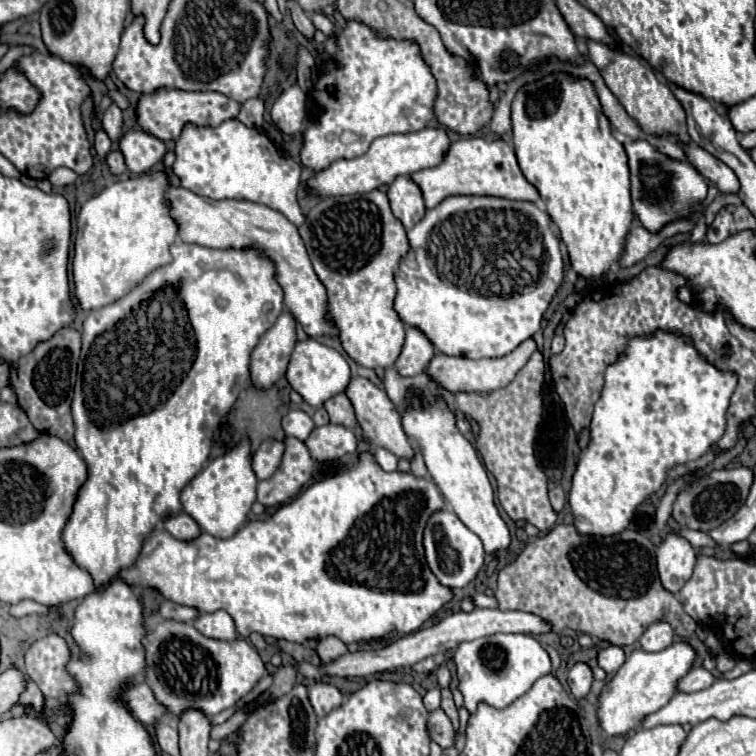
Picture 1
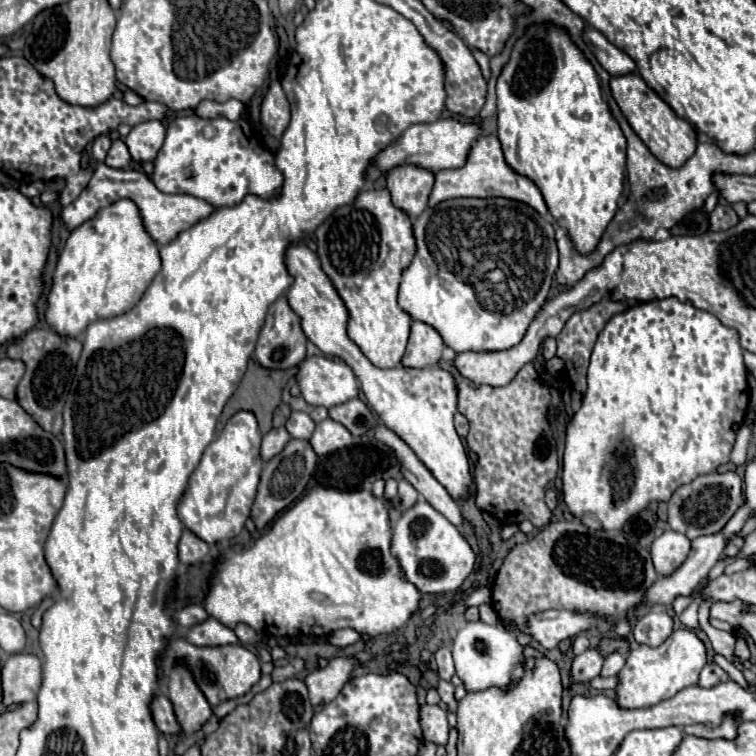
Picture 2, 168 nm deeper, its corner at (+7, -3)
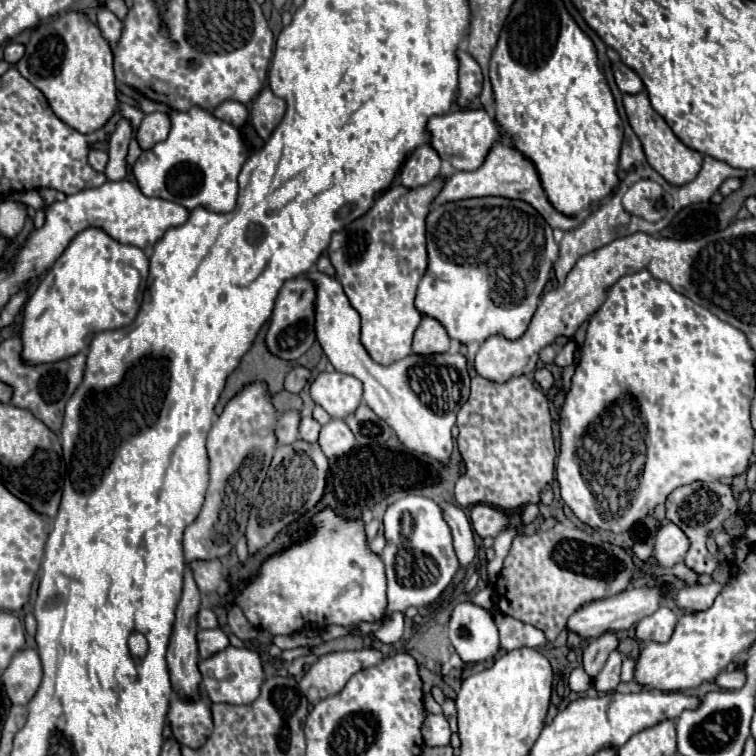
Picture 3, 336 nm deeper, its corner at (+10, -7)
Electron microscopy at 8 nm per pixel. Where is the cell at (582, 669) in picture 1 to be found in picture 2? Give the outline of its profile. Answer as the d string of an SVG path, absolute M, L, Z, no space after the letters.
M589 648L587 652L583 652L581 656L577 656L573 660L573 666L571 666L571 672L569 672L571 684L591 682L595 676L599 676L601 664L603 664L603 656L595 648Z

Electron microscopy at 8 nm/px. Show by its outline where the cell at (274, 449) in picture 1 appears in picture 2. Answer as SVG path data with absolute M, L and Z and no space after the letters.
M281 426L281 428L273 428L273 430L269 430L265 436L263 436L263 442L261 442L261 458L263 458L263 462L267 462L267 460L271 460L275 454L279 454L283 448L285 448L285 444L289 442L289 432Z

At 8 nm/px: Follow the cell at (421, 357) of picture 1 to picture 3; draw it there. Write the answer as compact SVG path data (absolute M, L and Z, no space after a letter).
M424 316L416 334L414 334L414 344L412 344L416 354L438 354L446 352L450 348L450 338L444 326L436 322L436 318Z

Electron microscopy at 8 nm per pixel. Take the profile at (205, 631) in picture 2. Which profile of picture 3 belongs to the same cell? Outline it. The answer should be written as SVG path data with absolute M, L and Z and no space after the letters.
M214 628L214 630L200 630L198 632L198 650L200 650L200 658L210 658L212 654L224 650L228 646L228 636L224 634L222 628Z

